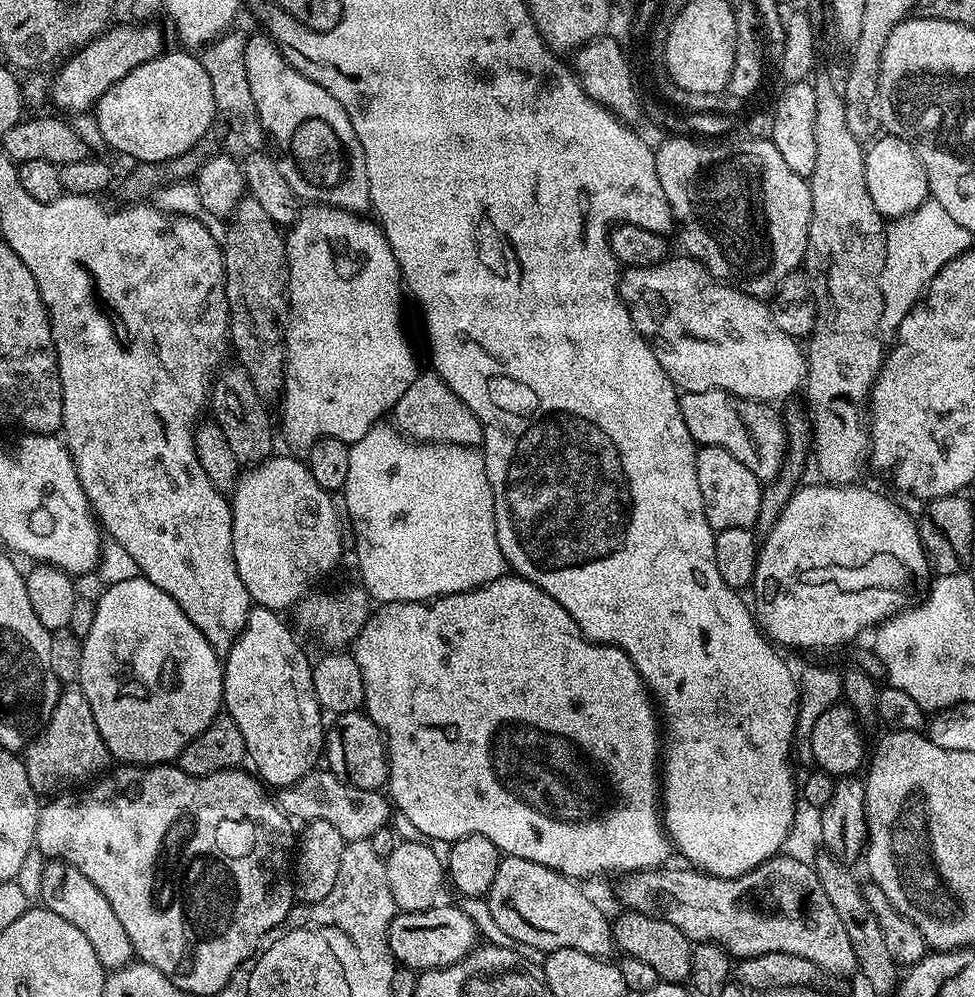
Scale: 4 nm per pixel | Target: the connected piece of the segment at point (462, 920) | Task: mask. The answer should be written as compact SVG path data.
M443 904L421 912L397 911L388 931L388 945L397 965L417 970L448 968L477 947L475 922L462 909Z

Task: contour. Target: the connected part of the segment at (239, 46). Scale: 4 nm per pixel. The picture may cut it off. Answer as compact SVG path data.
M238 28L226 32L212 44L207 45L201 53L203 69L210 79L211 90L214 92L214 100L217 109L228 116L233 123L233 130L240 135L237 138L233 153L245 156L251 152L263 151L266 146L264 128L257 118L256 107L252 104L252 95L249 83L246 82L246 68L243 55L243 46L248 41L249 33Z

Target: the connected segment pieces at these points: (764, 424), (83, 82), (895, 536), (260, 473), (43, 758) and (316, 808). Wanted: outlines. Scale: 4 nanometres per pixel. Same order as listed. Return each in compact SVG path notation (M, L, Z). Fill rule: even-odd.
M702 390L701 392L684 392L680 396L680 409L682 422L686 422L686 430L690 430L693 440L697 445L722 446L722 450L730 450L750 474L754 474L761 482L771 482L779 477L786 459L786 424L775 412L773 405L759 400L743 400L729 392Z
M129 22L109 27L108 31L97 36L92 43L87 44L69 55L59 65L60 73L50 80L50 104L71 114L84 114L95 109L96 100L114 82L126 78L132 68L150 62L155 56L161 55L165 47L164 36L155 28L152 22Z
M819 483L793 491L778 522L759 545L760 556L750 585L753 596L750 604L761 633L777 645L836 648L839 644L848 644L863 628L875 629L901 611L902 604L888 592L908 588L915 580L930 576L921 525L912 521L911 514L902 505L861 486Z
M276 454L240 474L230 496L232 545L239 577L257 607L279 612L293 607L296 602L292 596L302 600L318 584L316 576L324 580L320 572L329 577L336 570L332 560L341 563L344 554L340 520L332 500L331 493L318 486L307 463L301 459ZM312 560L328 560L328 564L312 564Z
M79 683L63 685L48 723L45 724L39 738L25 748L22 759L31 788L38 796L61 793L76 782L85 783L105 771L104 766L110 760L108 750L98 734L93 711L90 710Z
M331 770L320 771L307 772L297 784L279 789L278 803L285 816L296 822L330 822L330 826L334 826L334 830L342 834L345 842L368 840L378 830L389 827L388 815L394 812L394 808L383 791L362 790L358 786L345 784Z

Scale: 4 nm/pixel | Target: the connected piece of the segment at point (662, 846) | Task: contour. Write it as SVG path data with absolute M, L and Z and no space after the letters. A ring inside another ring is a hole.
M506 574L469 592L437 596L427 602L380 604L377 609L369 615L366 626L354 641L354 655L364 683L364 708L366 715L384 733L388 750L386 788L391 803L421 832L417 832L421 837L432 842L451 842L470 834L482 834L482 838L490 838L504 856L538 862L577 882L583 881L583 876L600 876L603 872L647 872L669 863L668 855L673 855L674 848L664 831L662 792L658 787L662 728L644 679L621 648L597 644L583 636L574 618L570 618L567 610L554 602L550 594L515 574Z

